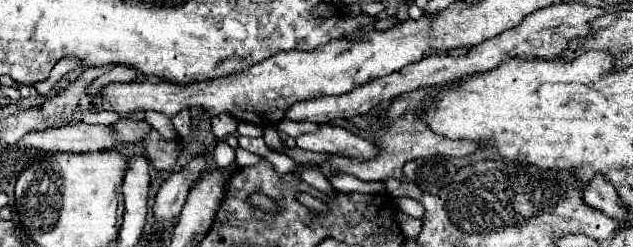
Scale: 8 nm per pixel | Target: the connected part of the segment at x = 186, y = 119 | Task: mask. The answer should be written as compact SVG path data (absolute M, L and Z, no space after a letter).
M182 111L182 113L178 113L178 117L174 117L174 119L172 119L172 123L174 123L174 127L176 127L178 135L180 135L182 139L188 139L188 135L192 133L190 111Z

